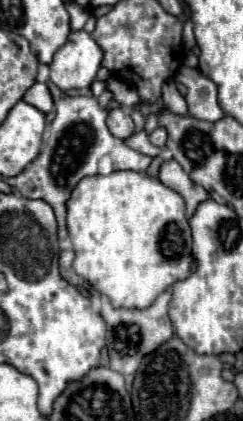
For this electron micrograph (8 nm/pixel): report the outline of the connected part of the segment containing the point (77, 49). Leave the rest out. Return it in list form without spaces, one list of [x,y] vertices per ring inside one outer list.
[[[72,32],[68,42],[54,54],[50,80],[60,90],[90,88],[100,70],[104,52],[88,32]]]

